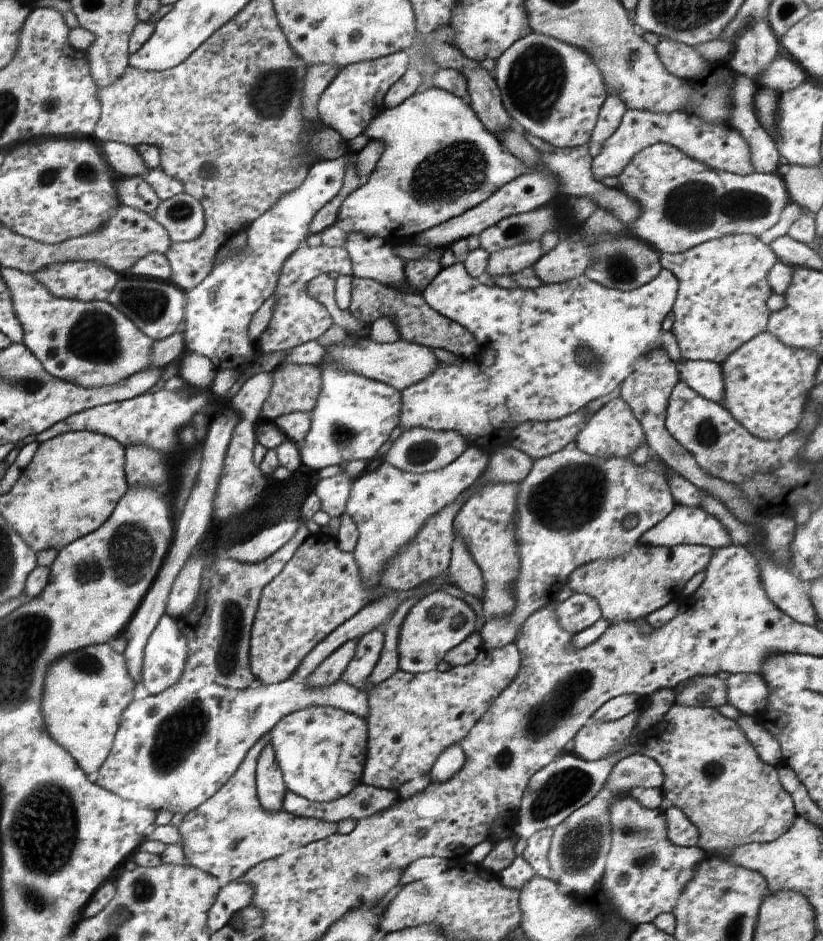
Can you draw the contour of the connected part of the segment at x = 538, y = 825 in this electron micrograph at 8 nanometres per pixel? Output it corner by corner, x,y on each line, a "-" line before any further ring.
639,746
635,747
632,753
621,752
619,755
612,755
601,761
587,761
572,752
562,752
552,762
549,762
544,768
538,769
530,777
521,798
518,820
513,832
527,839
539,830
558,826
576,809
601,795
612,767
620,759
634,754
638,749

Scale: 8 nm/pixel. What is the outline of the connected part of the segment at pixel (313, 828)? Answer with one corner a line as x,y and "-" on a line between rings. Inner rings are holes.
269,733
258,740
222,790
194,811
187,812
179,824
185,862
211,873
218,878
220,886
238,881
249,868
266,859
276,858
337,832
337,822
296,816
284,809
271,811
261,804
255,783
258,757
270,742

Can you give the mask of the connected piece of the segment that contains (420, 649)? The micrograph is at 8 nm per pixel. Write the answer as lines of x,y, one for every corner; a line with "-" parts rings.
443,591
430,593
420,599
403,618
397,646
399,670
415,675
439,668
448,651
476,633
474,626
476,615
467,602

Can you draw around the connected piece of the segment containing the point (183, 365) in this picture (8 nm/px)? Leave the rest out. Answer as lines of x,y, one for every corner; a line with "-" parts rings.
185,352
178,365
178,375
187,382
190,388
210,388
217,373
214,362
207,356
198,353

